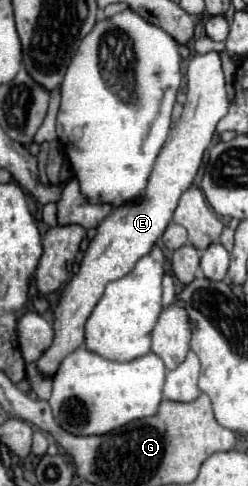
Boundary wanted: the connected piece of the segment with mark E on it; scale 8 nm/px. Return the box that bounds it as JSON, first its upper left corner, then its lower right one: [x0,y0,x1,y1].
[38,52,228,376]

